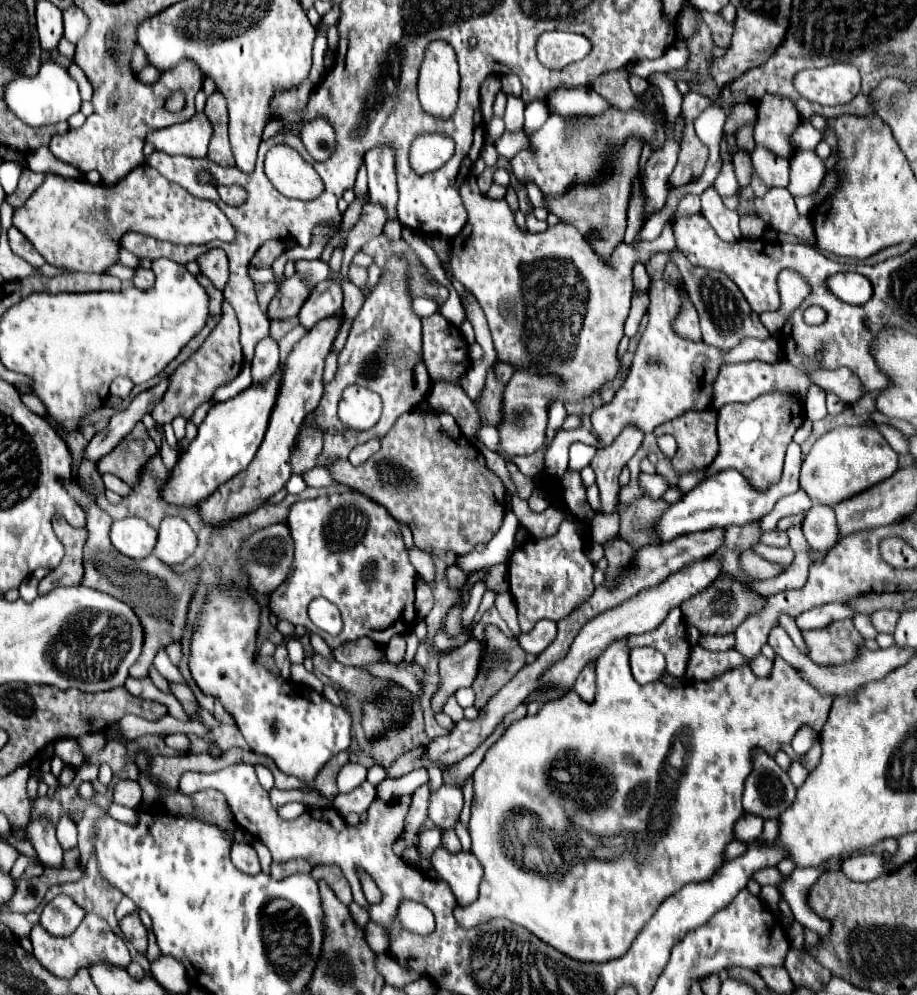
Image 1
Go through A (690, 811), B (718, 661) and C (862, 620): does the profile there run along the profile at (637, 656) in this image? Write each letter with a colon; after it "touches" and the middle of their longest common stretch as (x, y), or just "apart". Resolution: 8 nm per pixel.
A: touches (633, 674)
B: apart
C: apart

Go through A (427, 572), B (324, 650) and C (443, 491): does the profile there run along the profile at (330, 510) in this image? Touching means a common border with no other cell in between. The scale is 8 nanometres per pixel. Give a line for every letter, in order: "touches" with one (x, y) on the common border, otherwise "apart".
A: touches (409, 559)
B: touches (321, 639)
C: touches (380, 504)

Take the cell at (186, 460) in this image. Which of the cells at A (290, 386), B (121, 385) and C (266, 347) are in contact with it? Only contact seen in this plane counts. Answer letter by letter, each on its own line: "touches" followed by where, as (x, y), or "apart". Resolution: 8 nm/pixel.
A: touches (261, 442)
B: apart
C: touches (268, 377)

